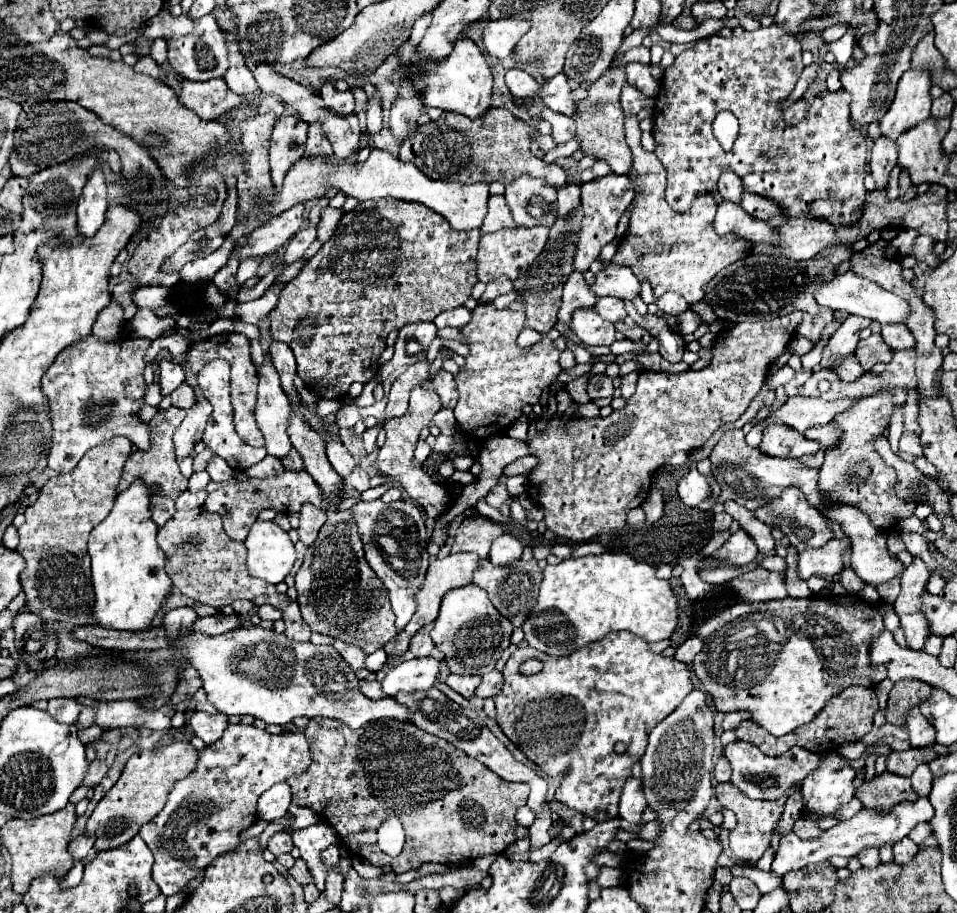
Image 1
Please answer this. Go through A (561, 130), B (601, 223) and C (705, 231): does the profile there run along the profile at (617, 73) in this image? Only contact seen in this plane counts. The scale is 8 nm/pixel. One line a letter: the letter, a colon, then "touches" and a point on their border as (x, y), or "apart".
A: touches (574, 126)
B: touches (618, 173)
C: touches (627, 145)

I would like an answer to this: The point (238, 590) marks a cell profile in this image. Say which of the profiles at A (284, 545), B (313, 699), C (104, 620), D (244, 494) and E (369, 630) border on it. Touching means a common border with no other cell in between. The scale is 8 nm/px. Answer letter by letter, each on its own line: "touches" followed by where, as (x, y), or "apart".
A: touches (249, 572)
B: touches (294, 640)
C: touches (165, 557)
D: touches (222, 524)
E: touches (303, 617)

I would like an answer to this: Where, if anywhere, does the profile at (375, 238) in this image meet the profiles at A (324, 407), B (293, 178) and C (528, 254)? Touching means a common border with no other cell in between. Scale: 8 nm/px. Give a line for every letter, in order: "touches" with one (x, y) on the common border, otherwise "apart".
A: touches (329, 398)
B: touches (426, 208)
C: touches (475, 259)

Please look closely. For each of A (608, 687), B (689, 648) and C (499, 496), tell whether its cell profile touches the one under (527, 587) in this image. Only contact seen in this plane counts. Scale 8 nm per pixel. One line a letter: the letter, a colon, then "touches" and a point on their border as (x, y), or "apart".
A: apart
B: apart
C: apart

